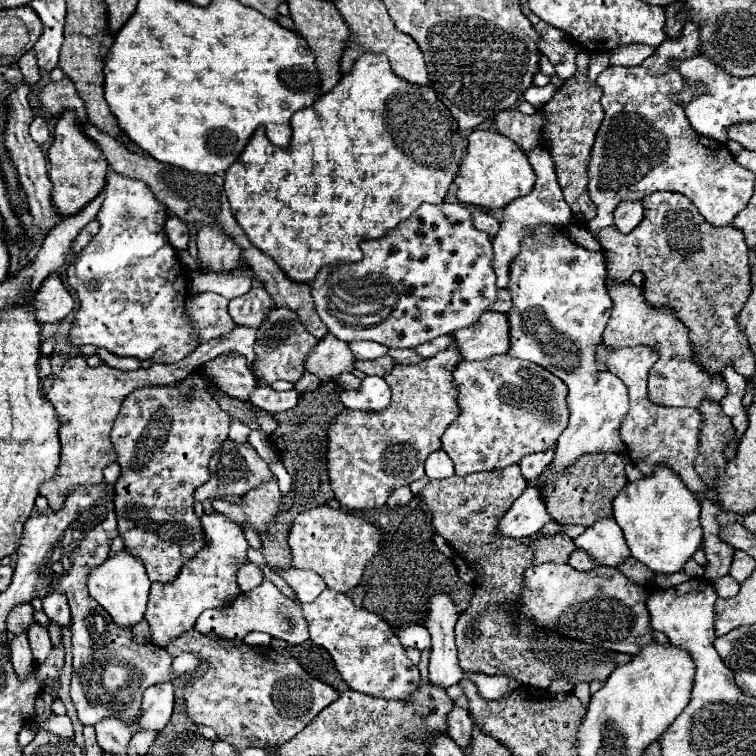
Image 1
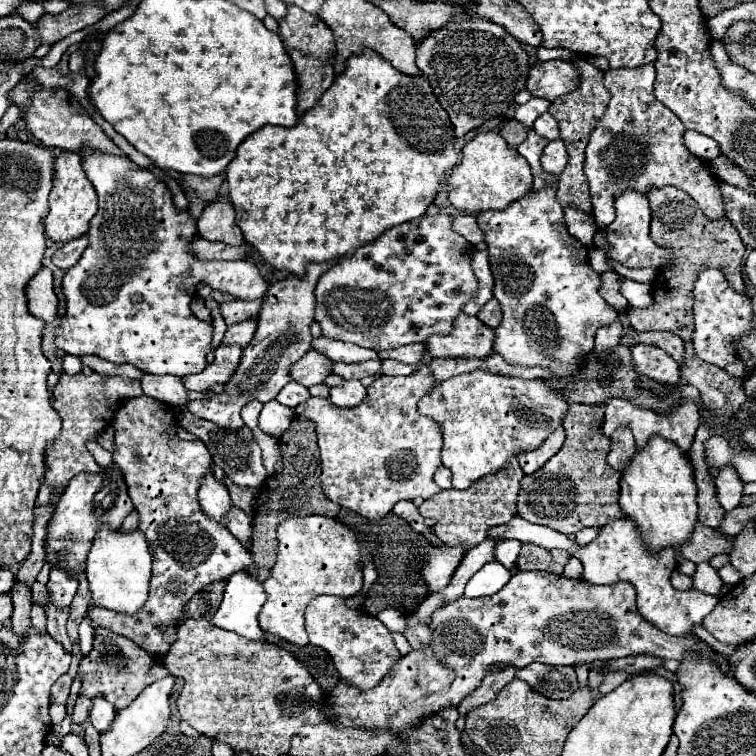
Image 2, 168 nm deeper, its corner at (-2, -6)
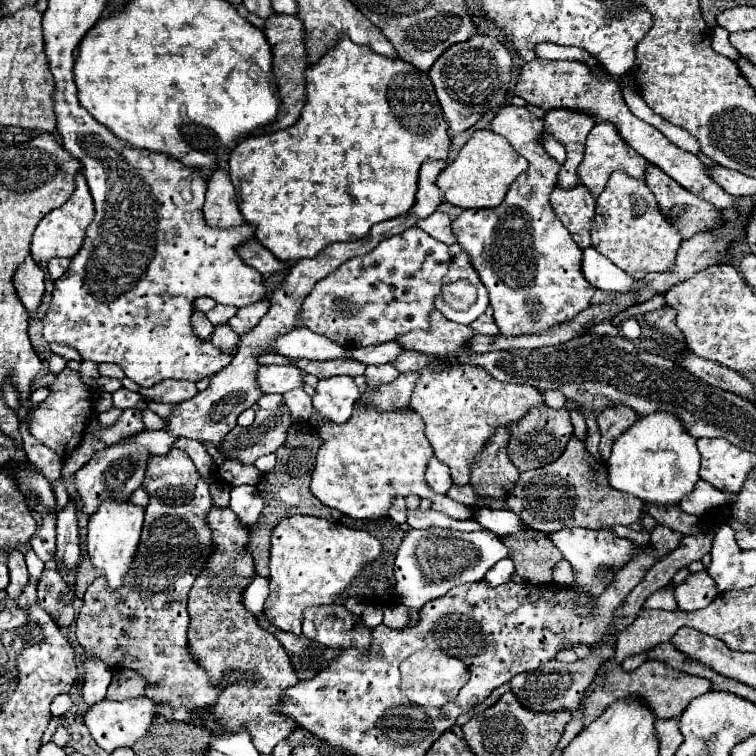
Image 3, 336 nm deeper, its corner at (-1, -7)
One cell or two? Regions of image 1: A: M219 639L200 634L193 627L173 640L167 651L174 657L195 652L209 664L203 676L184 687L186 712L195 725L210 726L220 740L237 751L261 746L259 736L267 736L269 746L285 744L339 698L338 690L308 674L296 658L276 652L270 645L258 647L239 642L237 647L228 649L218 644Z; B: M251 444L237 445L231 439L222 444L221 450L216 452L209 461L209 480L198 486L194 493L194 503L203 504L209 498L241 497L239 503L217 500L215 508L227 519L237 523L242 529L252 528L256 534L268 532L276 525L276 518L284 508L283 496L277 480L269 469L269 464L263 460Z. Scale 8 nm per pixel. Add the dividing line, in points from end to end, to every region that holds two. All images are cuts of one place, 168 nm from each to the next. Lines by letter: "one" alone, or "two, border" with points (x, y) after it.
A: one
B: two, border (273, 479), (254, 487), (241, 497)

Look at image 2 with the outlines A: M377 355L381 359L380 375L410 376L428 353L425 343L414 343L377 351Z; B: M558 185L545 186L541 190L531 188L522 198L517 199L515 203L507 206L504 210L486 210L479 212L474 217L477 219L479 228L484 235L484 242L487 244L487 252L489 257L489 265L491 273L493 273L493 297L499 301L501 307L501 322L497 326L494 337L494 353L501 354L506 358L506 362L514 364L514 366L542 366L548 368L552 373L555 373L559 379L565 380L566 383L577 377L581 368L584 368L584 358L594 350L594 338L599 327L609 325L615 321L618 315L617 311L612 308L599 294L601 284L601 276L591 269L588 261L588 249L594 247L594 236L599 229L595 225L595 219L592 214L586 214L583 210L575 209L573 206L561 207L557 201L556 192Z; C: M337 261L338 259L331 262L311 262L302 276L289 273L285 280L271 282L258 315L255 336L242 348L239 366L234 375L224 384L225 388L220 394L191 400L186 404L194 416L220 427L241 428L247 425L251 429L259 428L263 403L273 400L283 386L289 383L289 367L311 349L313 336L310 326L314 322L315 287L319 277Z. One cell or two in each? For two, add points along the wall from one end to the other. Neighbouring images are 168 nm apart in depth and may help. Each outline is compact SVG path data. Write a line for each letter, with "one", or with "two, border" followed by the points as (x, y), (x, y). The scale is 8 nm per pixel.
A: two, border (381, 361), (394, 358), (409, 363), (416, 368)
B: two, border (563, 207), (564, 227), (588, 248)
C: two, border (262, 403), (253, 399), (240, 410), (240, 417), (244, 424)

